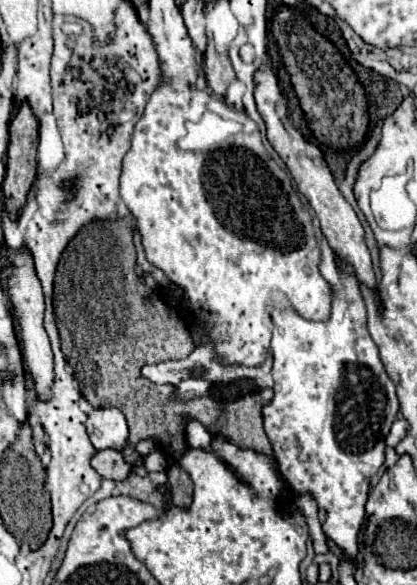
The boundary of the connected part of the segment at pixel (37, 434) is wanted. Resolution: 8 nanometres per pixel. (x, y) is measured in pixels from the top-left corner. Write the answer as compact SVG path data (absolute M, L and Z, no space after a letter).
M35 424L32 428L32 441L37 455L41 456L47 446L47 438L42 426Z

